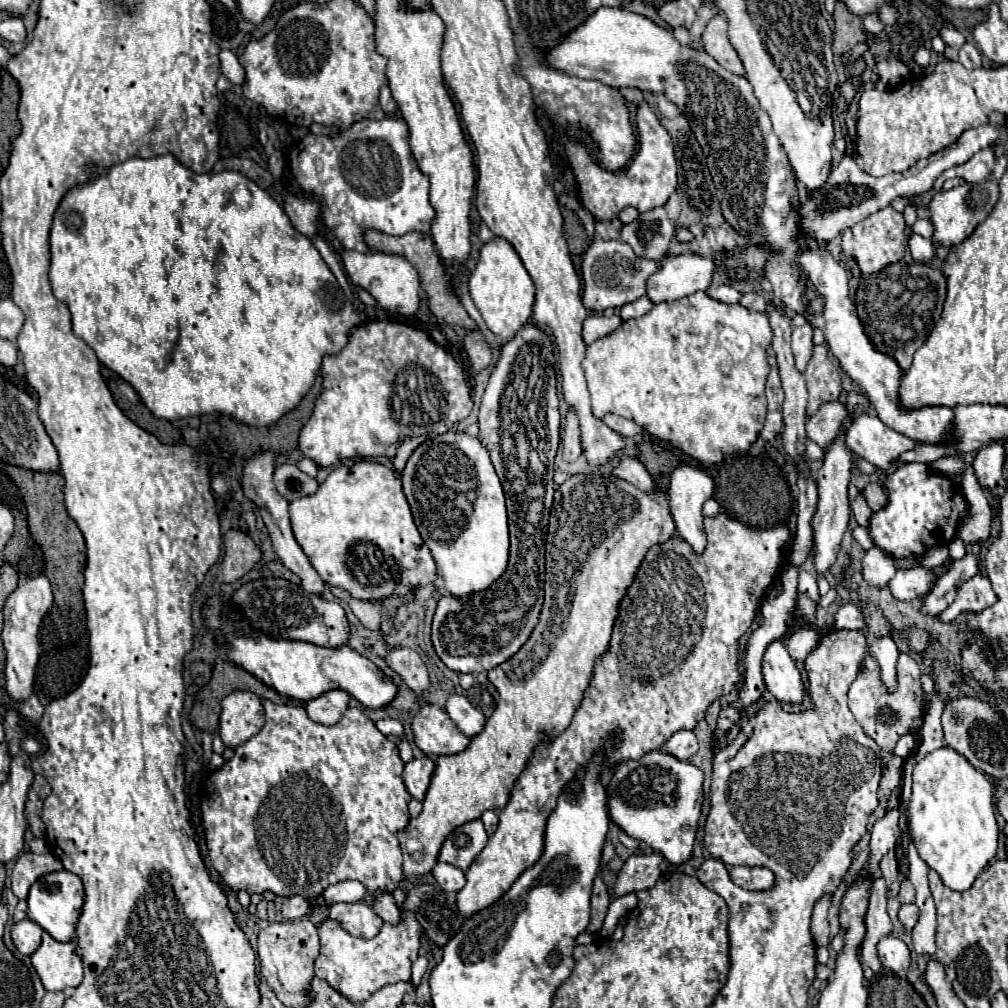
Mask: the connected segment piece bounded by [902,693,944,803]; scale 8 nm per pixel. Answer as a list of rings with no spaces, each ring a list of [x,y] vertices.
[[[934,693],[932,697],[932,703],[930,703],[930,709],[928,713],[924,715],[924,725],[920,729],[920,745],[916,749],[916,753],[912,757],[906,759],[906,767],[904,767],[904,785],[902,785],[902,801],[906,803],[908,797],[910,797],[910,773],[912,773],[912,767],[916,761],[920,761],[926,753],[934,751],[934,749],[940,749],[944,743],[944,737],[942,737],[942,725],[940,725],[940,715],[942,715],[942,699],[938,697],[938,693]]]

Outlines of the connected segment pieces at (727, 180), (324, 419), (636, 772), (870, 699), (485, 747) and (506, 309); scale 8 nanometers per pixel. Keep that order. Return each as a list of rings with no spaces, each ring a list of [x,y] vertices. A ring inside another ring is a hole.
[[[602,7],[590,15],[546,55],[544,63],[568,75],[598,79],[618,89],[636,87],[640,91],[664,93],[664,97],[684,113],[706,155],[706,165],[726,223],[744,235],[750,245],[762,245],[770,251],[764,271],[774,295],[824,333],[842,371],[866,391],[878,417],[888,427],[920,443],[950,439],[954,419],[950,407],[900,407],[898,385],[904,373],[894,357],[870,345],[848,295],[848,275],[844,267],[838,265],[826,247],[802,231],[796,175],[772,133],[768,113],[760,107],[746,77],[730,73],[704,49],[680,45],[670,29],[656,25],[648,17],[612,7]]]
[[[368,321],[366,325],[358,327],[352,337],[350,337],[350,343],[342,349],[342,353],[338,355],[328,355],[324,357],[324,365],[322,365],[322,395],[316,399],[316,405],[314,405],[314,411],[312,411],[312,417],[308,419],[308,423],[302,427],[300,431],[300,441],[298,441],[298,449],[302,451],[304,457],[310,457],[318,467],[330,467],[342,459],[352,459],[352,457],[394,457],[396,455],[396,449],[398,449],[398,443],[406,437],[416,437],[416,435],[440,435],[440,433],[446,433],[454,423],[462,421],[464,417],[470,415],[470,409],[472,409],[472,399],[470,399],[470,389],[464,381],[464,371],[462,367],[454,361],[454,357],[444,351],[442,347],[434,345],[434,341],[428,337],[428,333],[420,331],[420,329],[414,329],[414,327],[408,327],[404,323],[394,323],[394,321]],[[390,405],[400,405],[400,409],[396,409],[394,413],[390,411]]]
[[[662,749],[650,751],[638,761],[624,761],[616,765],[608,783],[610,819],[630,837],[644,841],[678,867],[692,853],[702,813],[702,779],[704,775],[698,767],[666,755]]]
[[[902,653],[898,659],[898,689],[894,693],[888,693],[878,677],[878,665],[872,657],[866,657],[866,665],[852,683],[848,691],[848,705],[850,711],[854,713],[856,721],[864,727],[866,735],[870,735],[884,751],[892,751],[898,739],[906,733],[910,733],[912,727],[920,727],[920,711],[922,711],[922,687],[920,687],[920,669],[916,661],[908,655]]]
[[[600,473],[574,475],[556,489],[546,535],[544,607],[540,621],[530,639],[512,659],[488,671],[490,683],[500,693],[496,711],[486,721],[484,731],[472,737],[468,749],[458,755],[436,759],[436,771],[422,803],[422,813],[416,819],[410,819],[408,827],[398,833],[404,855],[404,877],[408,881],[418,881],[422,875],[432,871],[440,847],[452,829],[478,819],[488,809],[502,809],[508,803],[510,791],[520,773],[526,769],[534,749],[542,741],[552,741],[570,725],[572,715],[576,713],[584,691],[594,677],[594,661],[608,649],[612,627],[618,619],[618,601],[622,601],[626,595],[630,581],[634,581],[634,573],[638,571],[638,565],[642,565],[646,549],[650,549],[650,545],[666,543],[674,533],[676,527],[668,509],[668,497],[660,489],[654,493],[644,493],[628,481],[618,477],[602,477]]]
[[[494,237],[492,241],[484,243],[480,247],[480,257],[476,263],[476,269],[470,275],[470,297],[480,311],[482,319],[486,321],[488,329],[498,335],[504,343],[510,341],[518,329],[532,317],[532,305],[534,305],[534,283],[514,251],[514,247],[502,239]]]

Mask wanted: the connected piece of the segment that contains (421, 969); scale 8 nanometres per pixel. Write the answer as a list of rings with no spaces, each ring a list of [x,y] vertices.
[[[429,950],[425,957],[419,956],[418,959],[412,965],[412,973],[411,973],[411,983],[416,988],[421,982],[421,979],[427,969],[428,966],[428,955],[433,956],[435,953],[434,950]]]

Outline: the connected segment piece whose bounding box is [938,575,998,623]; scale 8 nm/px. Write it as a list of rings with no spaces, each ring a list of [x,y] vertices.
[[[976,575],[958,589],[954,603],[944,613],[940,613],[938,619],[950,623],[950,621],[958,619],[962,613],[980,613],[982,609],[994,605],[994,601],[998,601],[998,597],[996,597],[990,581],[982,575]]]

